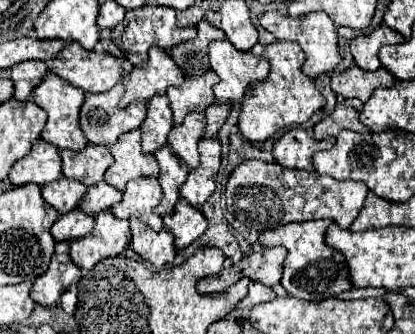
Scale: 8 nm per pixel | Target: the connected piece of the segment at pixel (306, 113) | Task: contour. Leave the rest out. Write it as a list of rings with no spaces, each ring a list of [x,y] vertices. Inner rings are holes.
[[[275,41],[265,47],[263,55],[269,59],[271,71],[269,77],[259,81],[251,91],[251,103],[241,103],[239,113],[239,131],[249,141],[267,141],[275,133],[289,129],[293,125],[305,123],[317,109],[325,105],[325,97],[315,89],[311,77],[303,75],[301,65],[305,55],[299,45],[293,41]]]

